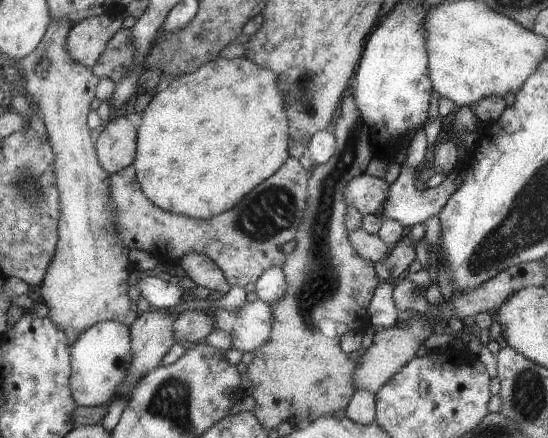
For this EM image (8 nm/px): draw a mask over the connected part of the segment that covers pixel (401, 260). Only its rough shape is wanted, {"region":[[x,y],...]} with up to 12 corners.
{"region":[[404,232],[375,261],[380,281],[395,280],[415,260],[414,244]]}

